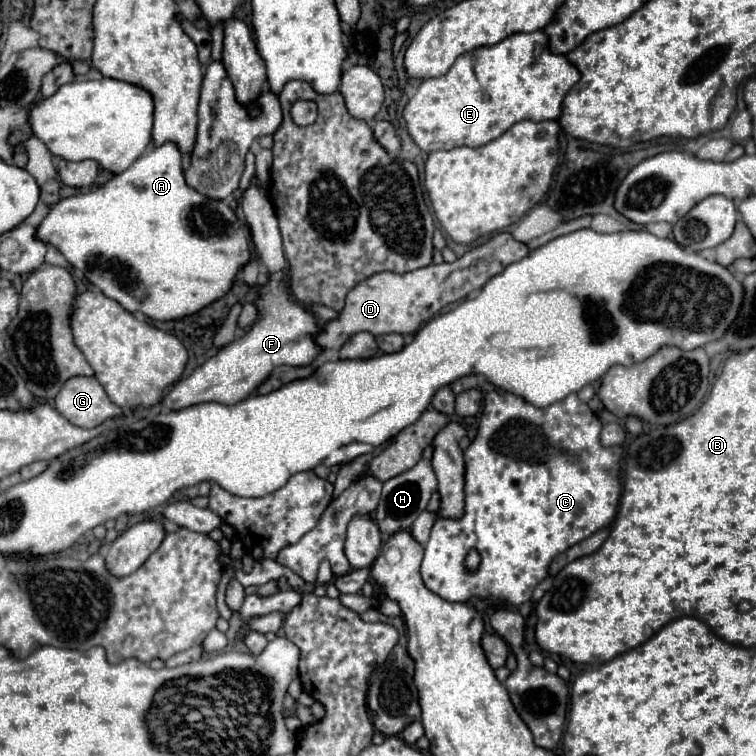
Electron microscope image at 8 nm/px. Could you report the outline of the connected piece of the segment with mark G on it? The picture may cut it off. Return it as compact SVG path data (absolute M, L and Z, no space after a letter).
M94 377L68 379L56 395L54 405L60 415L78 427L96 427L110 417L122 415L122 409L108 399Z

